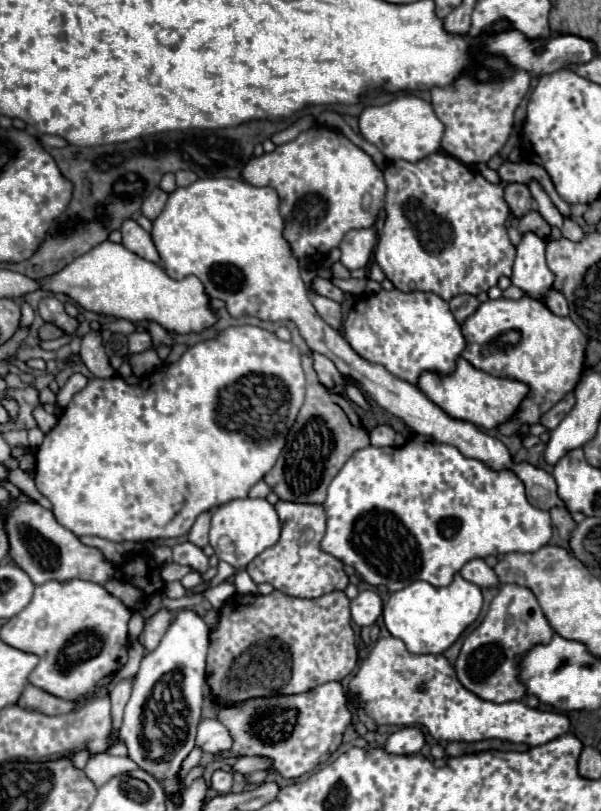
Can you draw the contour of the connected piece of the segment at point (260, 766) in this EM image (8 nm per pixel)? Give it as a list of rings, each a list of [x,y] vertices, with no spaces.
[[[252,756],[252,758],[238,758],[236,764],[232,766],[234,772],[240,772],[240,774],[250,774],[250,772],[256,772],[256,770],[268,770],[270,768],[270,760],[268,758],[258,758],[258,756]]]

